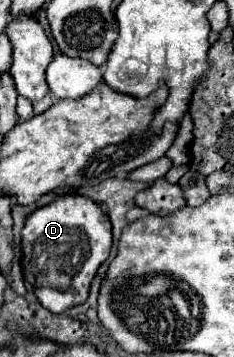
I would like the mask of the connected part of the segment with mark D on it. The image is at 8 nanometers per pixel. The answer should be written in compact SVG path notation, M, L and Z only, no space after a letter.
M55 195L51 203L33 211L21 231L23 275L29 291L33 291L43 307L61 313L69 307L85 303L99 265L111 251L109 215L85 195Z

